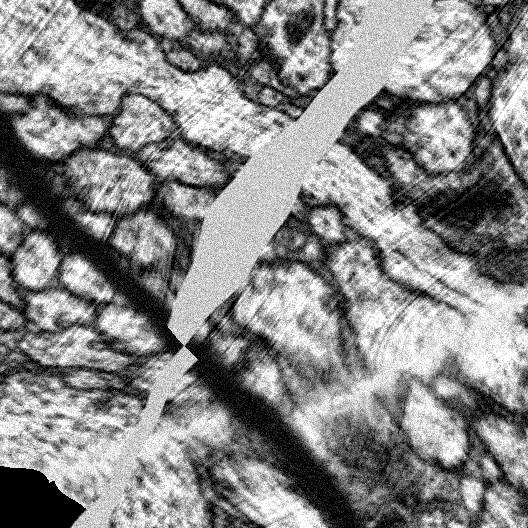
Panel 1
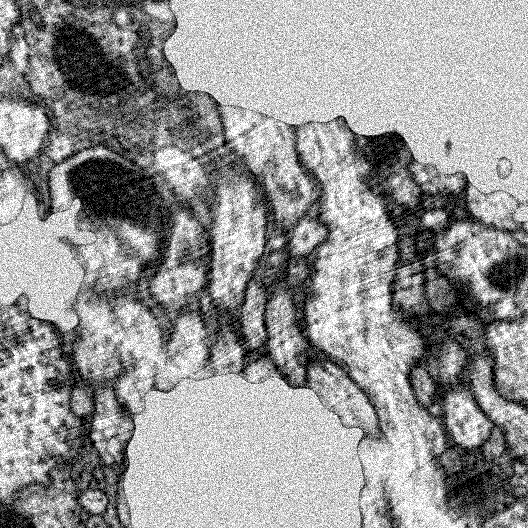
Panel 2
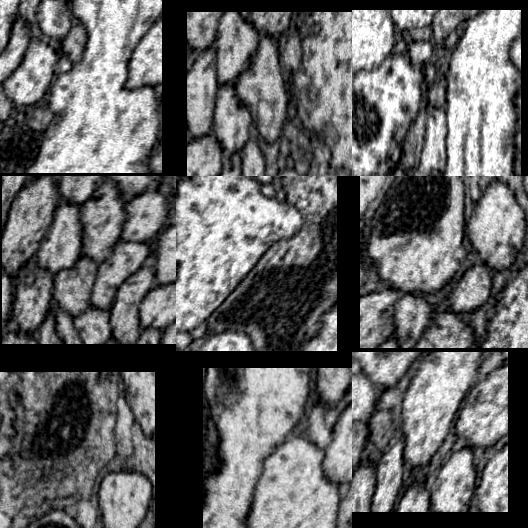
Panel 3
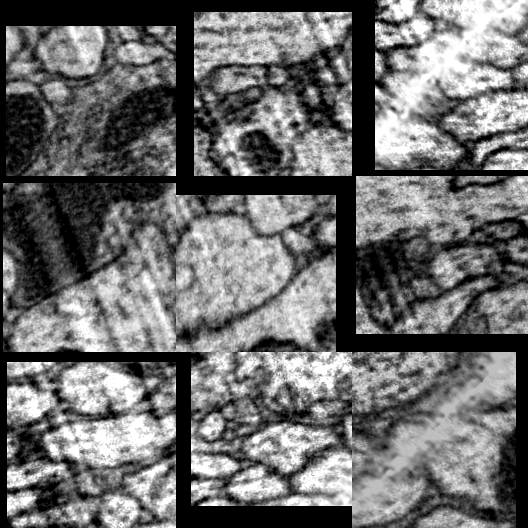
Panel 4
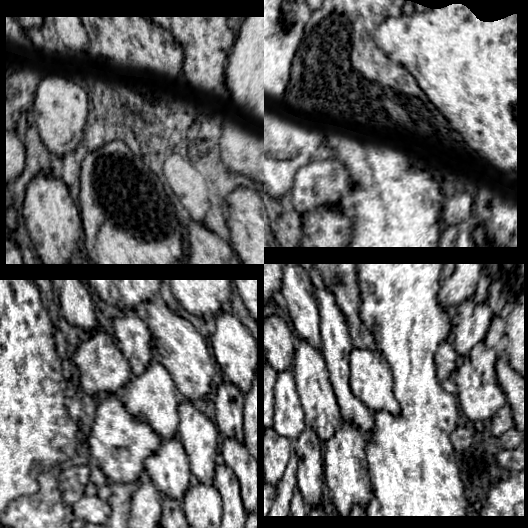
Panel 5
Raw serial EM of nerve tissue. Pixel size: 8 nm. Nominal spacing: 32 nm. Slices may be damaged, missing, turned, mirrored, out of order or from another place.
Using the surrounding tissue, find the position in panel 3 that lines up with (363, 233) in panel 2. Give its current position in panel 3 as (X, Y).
(477, 56)

